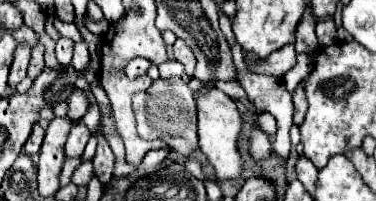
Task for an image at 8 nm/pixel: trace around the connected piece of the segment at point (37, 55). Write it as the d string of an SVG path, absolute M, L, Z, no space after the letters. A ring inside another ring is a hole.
M35 46L33 48L31 62L29 62L29 68L27 68L27 76L29 78L37 78L41 74L41 70L45 68L45 64L43 64L43 52L45 52L43 46Z

